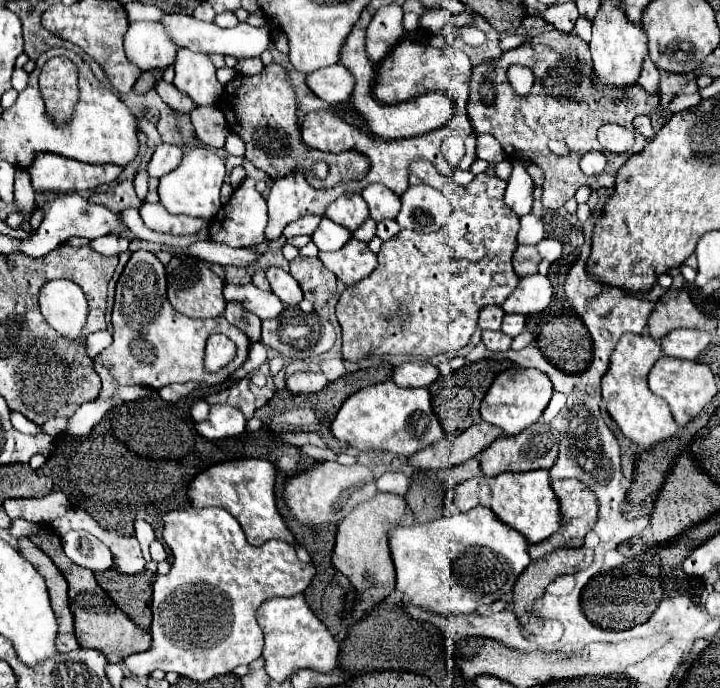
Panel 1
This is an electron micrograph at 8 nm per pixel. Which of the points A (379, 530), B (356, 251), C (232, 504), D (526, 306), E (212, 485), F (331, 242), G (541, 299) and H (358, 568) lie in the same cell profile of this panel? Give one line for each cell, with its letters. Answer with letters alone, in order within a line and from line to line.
A H
B
C E
D G
F

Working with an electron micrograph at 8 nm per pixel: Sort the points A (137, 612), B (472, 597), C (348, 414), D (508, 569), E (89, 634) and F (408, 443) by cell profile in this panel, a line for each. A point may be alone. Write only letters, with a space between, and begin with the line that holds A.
A
B D
C F
E

